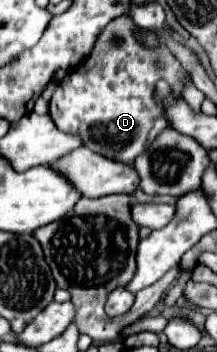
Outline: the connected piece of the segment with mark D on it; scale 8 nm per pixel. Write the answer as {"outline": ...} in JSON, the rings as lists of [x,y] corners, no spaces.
{"outline":[[[114,18],[98,36],[92,54],[70,70],[50,100],[50,118],[62,132],[78,134],[86,148],[124,164],[132,164],[134,158],[144,152],[144,144],[148,148],[168,126],[164,112],[152,96],[156,78],[170,82],[176,92],[180,92],[182,84],[190,78],[170,54],[160,34],[160,48],[148,50],[134,38],[134,28],[130,18]]]}

